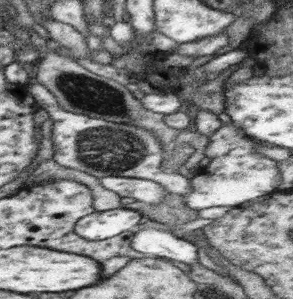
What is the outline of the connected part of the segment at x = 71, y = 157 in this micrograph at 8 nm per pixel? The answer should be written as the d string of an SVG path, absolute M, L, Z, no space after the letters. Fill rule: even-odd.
M35 80L27 84L26 88L34 97L38 107L46 110L49 118L53 120L51 135L54 148L53 159L63 167L84 171L98 179L110 175L148 179L164 185L168 193L176 195L186 196L192 192L190 179L186 174L170 174L161 169L161 163L167 153L163 151L161 141L151 131L127 123L104 121L104 119L63 110L54 94Z

